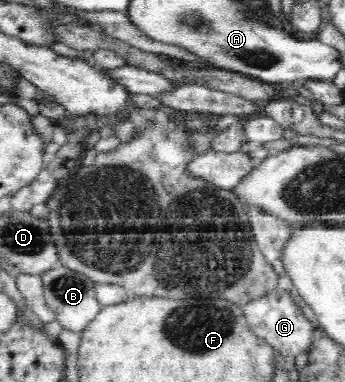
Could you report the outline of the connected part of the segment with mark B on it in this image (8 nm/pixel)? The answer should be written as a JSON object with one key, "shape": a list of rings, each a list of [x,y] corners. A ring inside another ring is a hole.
{"shape":[[[57,264],[54,269],[40,274],[48,307],[56,314],[56,320],[64,330],[82,334],[103,308],[94,293],[95,281],[81,273]]]}

